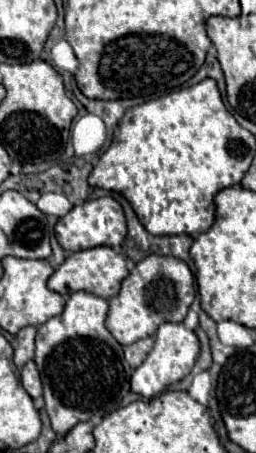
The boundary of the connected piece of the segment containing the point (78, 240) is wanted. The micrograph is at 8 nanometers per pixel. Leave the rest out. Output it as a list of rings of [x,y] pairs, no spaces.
[[[100,197],[94,201],[86,201],[76,205],[70,213],[58,219],[56,223],[56,239],[68,251],[82,251],[90,247],[118,247],[126,237],[126,217],[120,203],[114,197]]]

